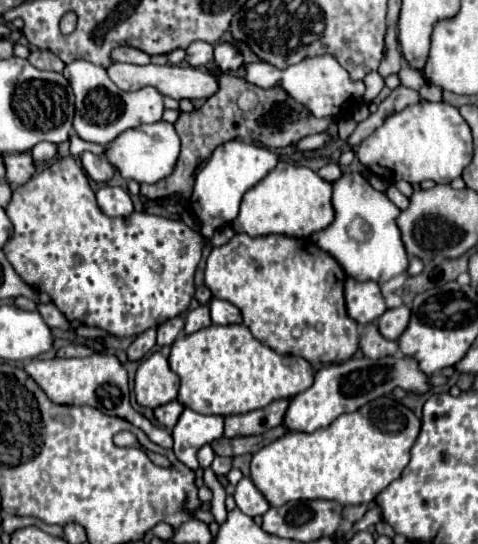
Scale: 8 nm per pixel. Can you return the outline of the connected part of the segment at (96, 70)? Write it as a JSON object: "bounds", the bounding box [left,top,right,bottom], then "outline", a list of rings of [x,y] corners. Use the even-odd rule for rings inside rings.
{"bounds":[65,60,163,146],"outline":[[[75,60],[65,66],[65,78],[69,80],[75,94],[75,120],[73,128],[79,138],[87,142],[97,142],[101,146],[111,144],[119,134],[129,128],[139,128],[141,124],[159,122],[163,116],[163,94],[157,88],[145,86],[135,92],[123,92],[111,82],[103,66],[91,64],[87,60]]]}

